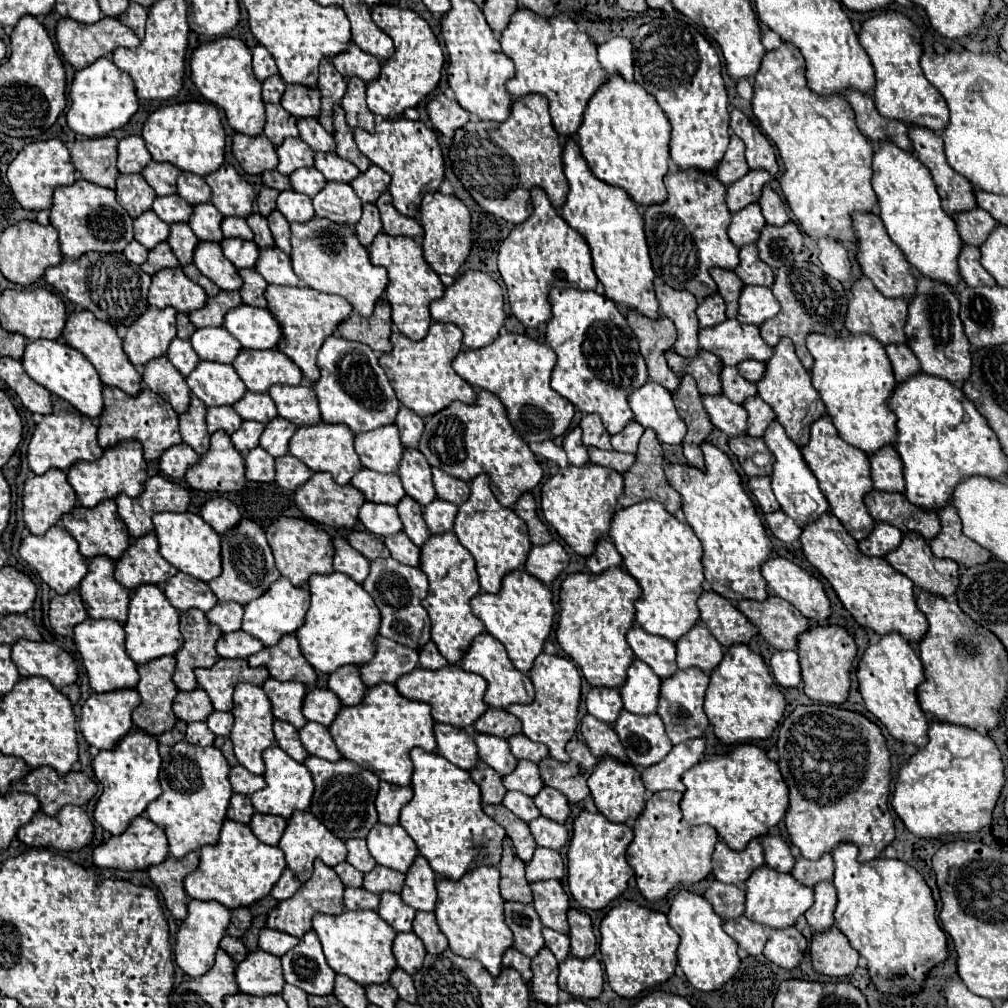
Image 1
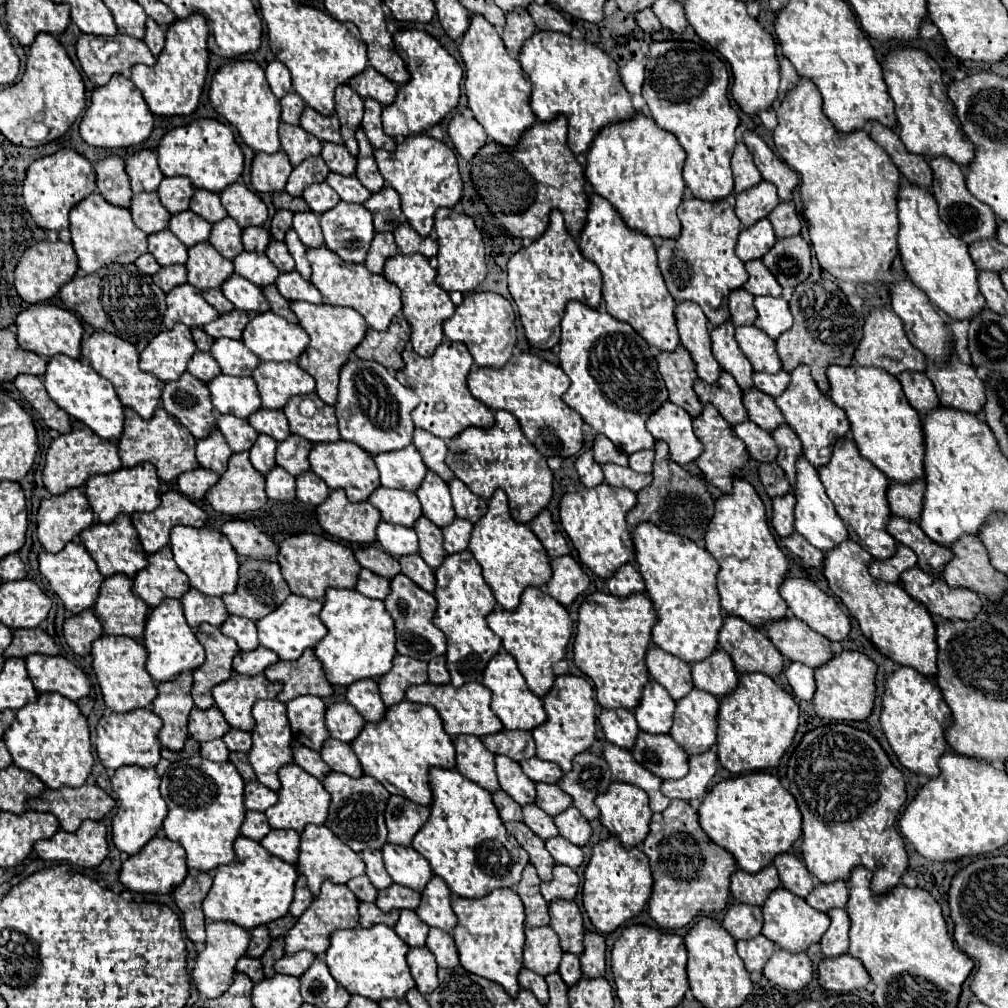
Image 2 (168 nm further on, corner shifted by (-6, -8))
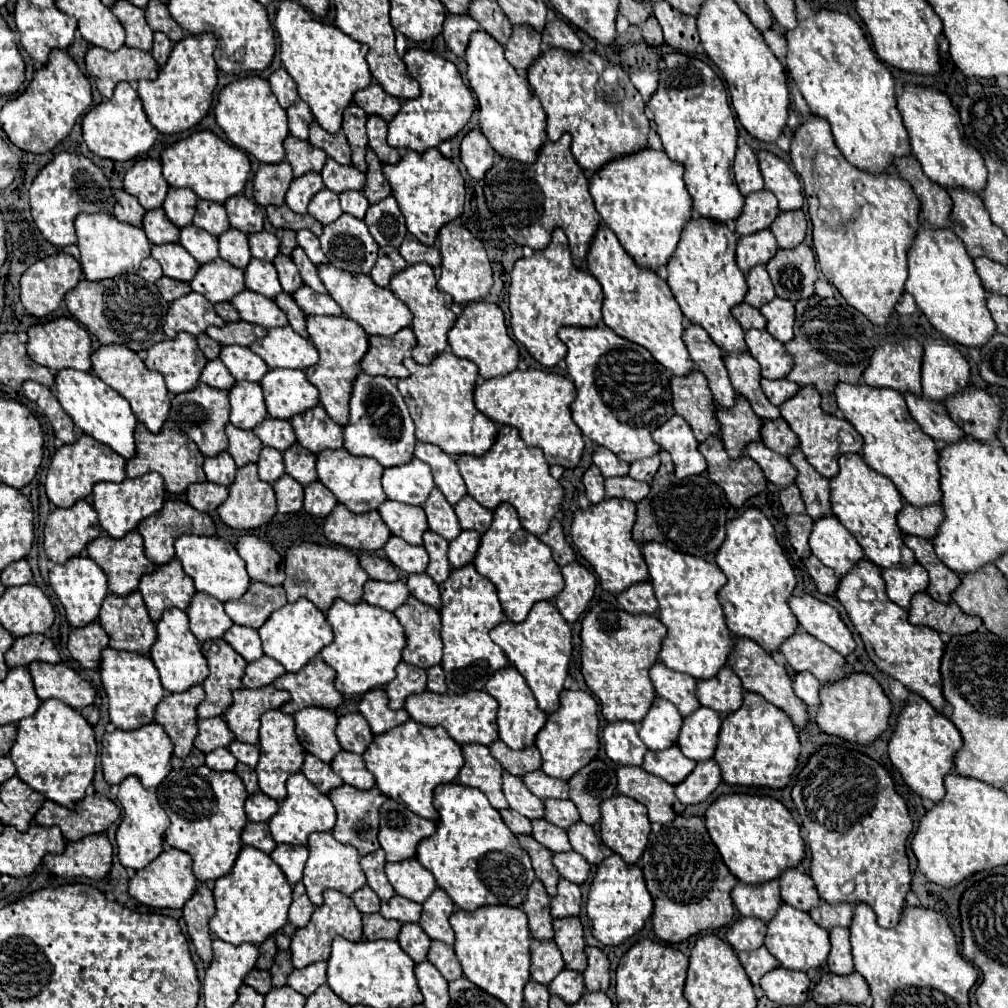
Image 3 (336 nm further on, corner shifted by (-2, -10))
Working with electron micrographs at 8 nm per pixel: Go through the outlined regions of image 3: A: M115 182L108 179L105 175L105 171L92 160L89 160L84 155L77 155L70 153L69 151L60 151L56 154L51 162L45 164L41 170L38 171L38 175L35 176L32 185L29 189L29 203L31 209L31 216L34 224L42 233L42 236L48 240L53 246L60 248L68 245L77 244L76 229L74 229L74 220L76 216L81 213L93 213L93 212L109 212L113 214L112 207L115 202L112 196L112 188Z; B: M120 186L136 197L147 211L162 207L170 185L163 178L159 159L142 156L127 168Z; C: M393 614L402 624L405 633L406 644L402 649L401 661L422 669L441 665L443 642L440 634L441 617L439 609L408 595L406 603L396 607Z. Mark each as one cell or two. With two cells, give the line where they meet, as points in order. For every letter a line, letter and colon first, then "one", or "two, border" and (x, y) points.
A: one
B: one
C: one

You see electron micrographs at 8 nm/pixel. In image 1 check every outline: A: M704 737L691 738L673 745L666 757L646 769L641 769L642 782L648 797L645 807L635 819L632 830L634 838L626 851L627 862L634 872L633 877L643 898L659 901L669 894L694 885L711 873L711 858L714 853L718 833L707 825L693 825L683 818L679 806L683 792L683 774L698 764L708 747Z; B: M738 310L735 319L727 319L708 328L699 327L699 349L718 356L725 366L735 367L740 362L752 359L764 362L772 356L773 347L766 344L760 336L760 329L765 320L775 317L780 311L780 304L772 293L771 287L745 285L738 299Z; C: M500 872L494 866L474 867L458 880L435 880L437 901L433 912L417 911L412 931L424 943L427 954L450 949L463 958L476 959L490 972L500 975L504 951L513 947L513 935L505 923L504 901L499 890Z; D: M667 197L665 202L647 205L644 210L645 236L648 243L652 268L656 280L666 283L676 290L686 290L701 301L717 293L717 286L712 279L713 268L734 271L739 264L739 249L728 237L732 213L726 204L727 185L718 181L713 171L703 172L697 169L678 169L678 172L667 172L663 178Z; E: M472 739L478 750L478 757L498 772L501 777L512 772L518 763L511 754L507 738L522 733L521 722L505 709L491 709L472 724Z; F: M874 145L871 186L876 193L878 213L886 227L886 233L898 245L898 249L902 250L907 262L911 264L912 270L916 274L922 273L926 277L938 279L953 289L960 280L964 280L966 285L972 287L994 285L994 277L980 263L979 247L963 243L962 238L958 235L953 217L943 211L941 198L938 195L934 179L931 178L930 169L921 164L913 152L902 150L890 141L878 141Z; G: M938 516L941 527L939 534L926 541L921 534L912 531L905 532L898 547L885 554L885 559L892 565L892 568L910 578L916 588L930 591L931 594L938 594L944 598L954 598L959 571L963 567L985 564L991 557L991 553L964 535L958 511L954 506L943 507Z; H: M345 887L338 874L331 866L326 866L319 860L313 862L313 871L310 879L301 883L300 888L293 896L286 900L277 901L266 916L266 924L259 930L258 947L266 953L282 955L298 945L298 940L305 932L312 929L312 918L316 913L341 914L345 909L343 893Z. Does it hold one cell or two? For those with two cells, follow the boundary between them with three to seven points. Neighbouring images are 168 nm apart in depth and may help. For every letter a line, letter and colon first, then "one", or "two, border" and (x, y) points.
A: two, border (682, 793), (676, 790), (661, 789), (648, 794)
B: two, border (734, 319), (753, 323), (758, 327)
C: two, border (433, 912), (435, 922), (447, 939), (449, 948)
D: one
E: two, border (472, 730), (494, 733), (506, 738)
F: two, border (963, 243), (956, 259), (961, 279)
G: two, border (929, 541), (928, 545), (937, 557), (953, 559), (962, 567)
H: two, border (265, 925), (282, 931), (298, 938)

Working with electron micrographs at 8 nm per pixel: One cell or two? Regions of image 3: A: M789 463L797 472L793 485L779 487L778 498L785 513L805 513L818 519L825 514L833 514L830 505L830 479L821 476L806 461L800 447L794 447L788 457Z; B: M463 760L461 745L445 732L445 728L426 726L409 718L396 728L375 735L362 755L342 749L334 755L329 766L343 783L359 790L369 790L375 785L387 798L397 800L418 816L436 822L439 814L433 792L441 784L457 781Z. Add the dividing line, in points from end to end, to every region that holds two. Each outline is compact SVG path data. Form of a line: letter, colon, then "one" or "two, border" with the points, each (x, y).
A: two, border (793, 484), (799, 492), (805, 512)
B: two, border (362, 755), (364, 767), (375, 779), (375, 784)

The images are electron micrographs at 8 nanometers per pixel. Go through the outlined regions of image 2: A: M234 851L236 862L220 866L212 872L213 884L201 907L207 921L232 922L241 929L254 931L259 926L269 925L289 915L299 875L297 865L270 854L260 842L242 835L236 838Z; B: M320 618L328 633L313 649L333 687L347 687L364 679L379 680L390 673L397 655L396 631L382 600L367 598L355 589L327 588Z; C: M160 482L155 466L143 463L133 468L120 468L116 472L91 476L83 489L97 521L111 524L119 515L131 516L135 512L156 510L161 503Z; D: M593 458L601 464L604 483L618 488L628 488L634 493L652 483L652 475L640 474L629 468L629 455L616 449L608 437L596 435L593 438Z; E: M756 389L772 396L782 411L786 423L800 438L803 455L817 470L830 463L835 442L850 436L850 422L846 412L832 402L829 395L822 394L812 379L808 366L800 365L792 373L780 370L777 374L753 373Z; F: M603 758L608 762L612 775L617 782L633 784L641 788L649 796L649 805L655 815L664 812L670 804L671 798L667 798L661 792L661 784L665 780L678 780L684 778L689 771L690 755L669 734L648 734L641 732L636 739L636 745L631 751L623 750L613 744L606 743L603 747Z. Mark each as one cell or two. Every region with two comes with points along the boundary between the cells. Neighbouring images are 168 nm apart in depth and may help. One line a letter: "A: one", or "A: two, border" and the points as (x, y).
A: one
B: one
C: one
D: two, border (601, 465), (604, 463), (616, 463), (628, 467)
E: two, border (790, 373), (788, 385), (775, 399)
F: two, border (631, 751), (631, 755), (638, 762), (662, 781)

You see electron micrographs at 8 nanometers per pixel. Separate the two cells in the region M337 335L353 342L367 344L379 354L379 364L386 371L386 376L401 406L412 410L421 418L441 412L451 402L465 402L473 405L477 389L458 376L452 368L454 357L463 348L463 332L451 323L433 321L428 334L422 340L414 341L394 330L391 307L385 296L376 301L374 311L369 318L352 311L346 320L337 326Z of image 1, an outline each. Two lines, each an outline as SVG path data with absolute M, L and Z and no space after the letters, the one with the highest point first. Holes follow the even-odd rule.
M383 296L376 301L374 311L369 318L352 311L352 314L337 326L336 334L353 342L367 344L375 350L375 353L381 354L390 352L390 336L393 331L390 303Z
M433 321L426 337L417 341L394 330L390 342L390 352L379 354L379 364L386 371L386 376L401 406L425 418L446 409L451 402L459 401L473 405L476 401L478 390L458 376L452 368L454 357L463 348L463 332L458 326Z

